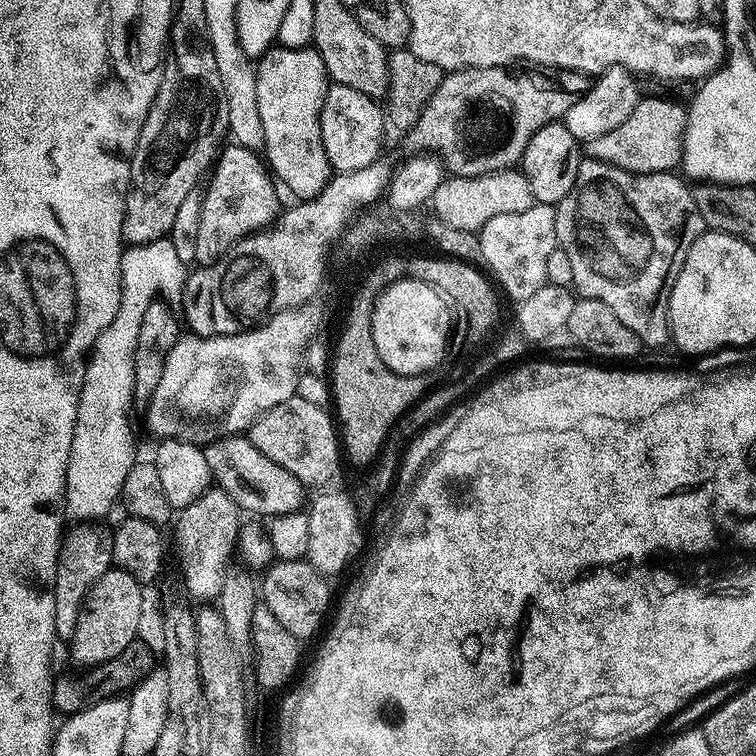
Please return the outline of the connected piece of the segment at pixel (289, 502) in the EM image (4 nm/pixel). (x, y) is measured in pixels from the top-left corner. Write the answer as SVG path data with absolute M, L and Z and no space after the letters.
M237 434L227 436L225 440L216 440L204 448L204 453L215 487L221 488L245 513L257 512L263 518L271 518L299 512L305 507L306 485L303 481L290 470L278 466L278 462L270 462L262 450L248 441L247 435Z

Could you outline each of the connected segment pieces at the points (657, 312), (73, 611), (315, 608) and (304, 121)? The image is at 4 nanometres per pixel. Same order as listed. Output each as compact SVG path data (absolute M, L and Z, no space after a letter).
M581 159L578 178L574 178L570 194L566 194L566 198L555 205L555 210L556 242L570 257L570 267L574 270L572 288L585 300L606 302L606 306L618 314L619 320L630 326L634 334L638 334L641 345L648 347L649 344L652 348L659 344L667 345L670 340L670 294L674 290L674 282L678 282L682 262L686 262L686 254L690 254L690 246L694 246L696 240L656 242L656 246L664 250L664 256L660 256L660 260L650 260L650 240L642 240L640 266L640 174L627 172L601 160Z
M76 522L65 531L63 540L60 541L60 557L56 563L56 577L54 578L54 626L56 627L56 635L61 641L71 641L74 634L74 626L78 622L78 614L82 610L82 602L86 598L86 594L90 590L90 586L94 586L94 582L98 582L98 578L102 578L102 574L106 574L106 570L113 567L112 563L112 534L113 529L107 528L104 522Z
M307 559L276 560L263 576L263 607L268 608L270 614L274 614L274 618L278 618L278 622L282 622L282 626L286 626L286 630L290 630L296 640L307 642L316 631L319 633L325 627L324 615L327 614L328 603L332 600L328 593L329 581Z
M315 47L269 48L265 56L259 57L256 64L256 89L258 90L258 118L262 118L264 135L263 155L273 177L296 195L297 201L312 200L328 185L334 173L322 144L320 115L330 81L328 71Z

